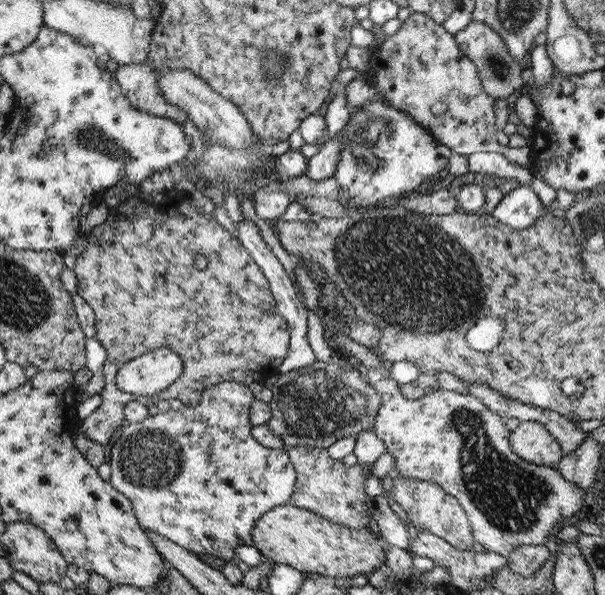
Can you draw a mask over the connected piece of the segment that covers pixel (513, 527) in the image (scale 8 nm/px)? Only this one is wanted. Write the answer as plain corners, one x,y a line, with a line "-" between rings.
389,377
374,379
372,387
381,400
372,432
383,442
384,451
395,459
398,475
432,481
452,495
470,523
474,541
485,551
505,556
519,546
541,545
558,520
577,513
588,500
589,492
563,479
555,467
536,466
515,455
508,442
510,431
505,428
505,419
489,411
475,396
438,388
411,401
401,395
399,385

